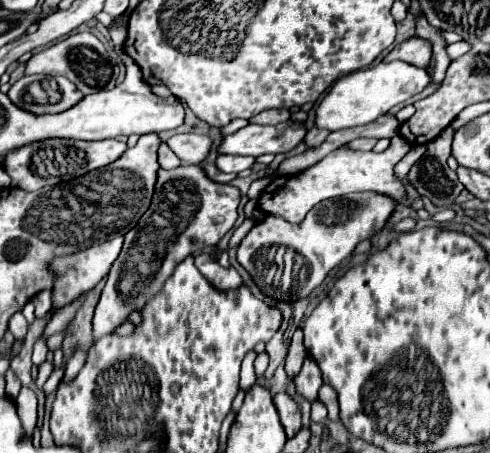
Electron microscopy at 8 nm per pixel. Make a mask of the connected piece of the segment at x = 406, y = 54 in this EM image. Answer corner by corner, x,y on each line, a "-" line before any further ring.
410,37
406,41
402,41
400,45
396,45
386,57
384,61
390,63
394,59
402,59
410,65
416,65
416,67
428,67
430,63
430,57
432,57
432,45
428,43
428,39
422,39
422,37

